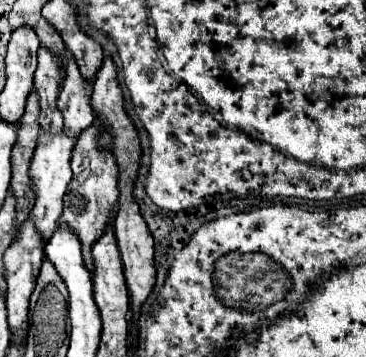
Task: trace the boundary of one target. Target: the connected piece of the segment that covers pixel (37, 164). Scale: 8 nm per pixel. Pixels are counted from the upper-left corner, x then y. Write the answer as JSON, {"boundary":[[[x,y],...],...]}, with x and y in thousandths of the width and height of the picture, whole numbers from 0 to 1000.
{"boundary":[[[178,367],[161,373],[128,373],[128,378],[107,378],[107,401],[96,417],[96,440],[85,451],[85,496],[96,507],[96,529],[101,529],[101,563],[90,574],[90,602],[96,602],[96,625],[101,641],[112,647],[117,669],[134,669],[134,658],[150,647],[150,625],[172,597],[172,546],[178,529],[194,507],[194,468],[189,468],[189,445],[194,445],[194,423],[199,423],[199,401],[205,389],[194,378],[183,378]]]}

